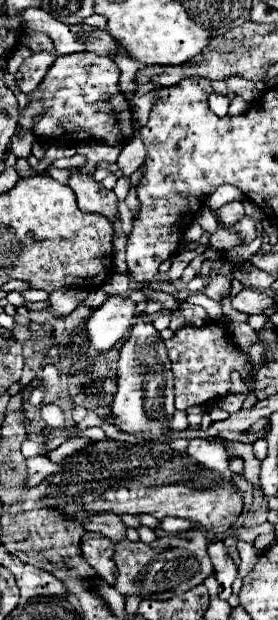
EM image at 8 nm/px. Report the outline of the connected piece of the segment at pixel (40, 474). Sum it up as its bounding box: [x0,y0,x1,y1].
[25,456,61,486]

